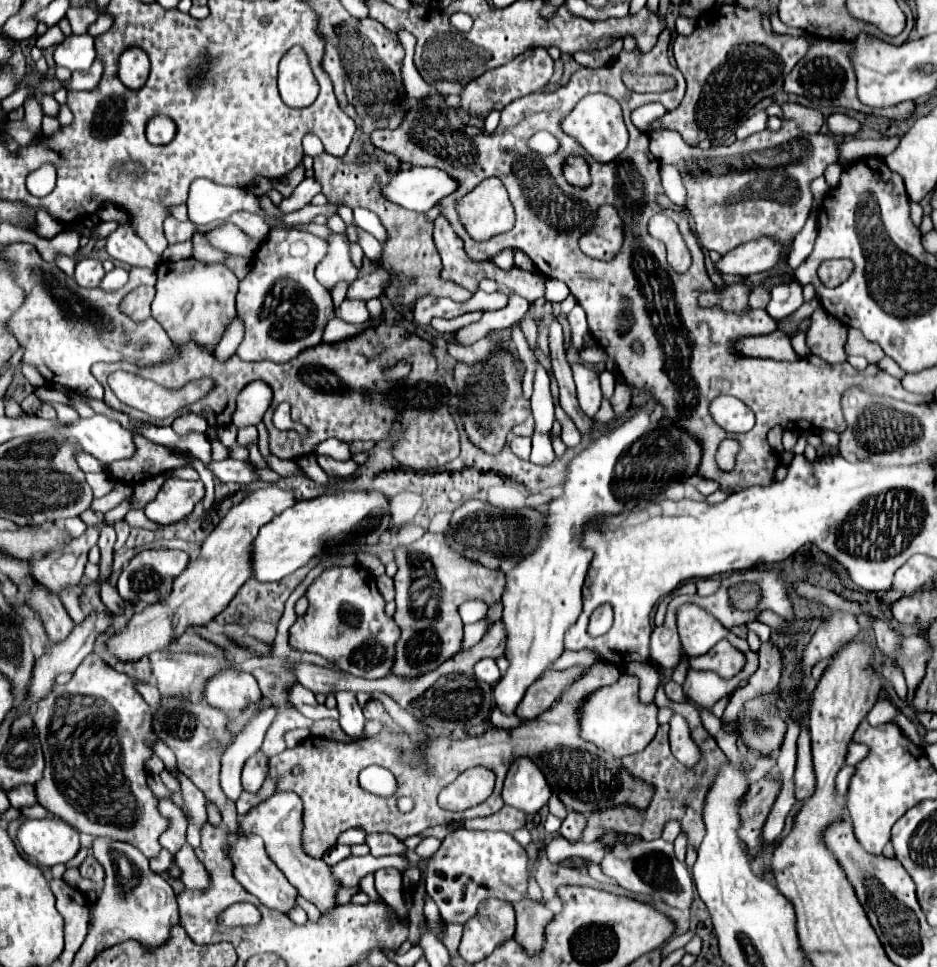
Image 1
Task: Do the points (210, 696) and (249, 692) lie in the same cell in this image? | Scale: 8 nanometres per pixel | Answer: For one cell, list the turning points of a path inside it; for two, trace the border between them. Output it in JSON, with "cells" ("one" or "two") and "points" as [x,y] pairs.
{"cells":"one","points":[[230,698]]}

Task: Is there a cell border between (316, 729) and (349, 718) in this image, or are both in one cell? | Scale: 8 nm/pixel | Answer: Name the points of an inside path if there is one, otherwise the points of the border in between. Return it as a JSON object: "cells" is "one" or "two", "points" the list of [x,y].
{"cells":"two","points":[[339,721],[342,730],[344,730],[344,732],[346,732],[348,736],[357,739]]}

